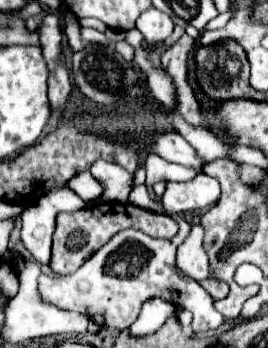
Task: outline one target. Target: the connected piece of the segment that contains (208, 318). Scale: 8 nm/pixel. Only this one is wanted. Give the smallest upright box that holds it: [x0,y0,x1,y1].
[38,214,224,332]

